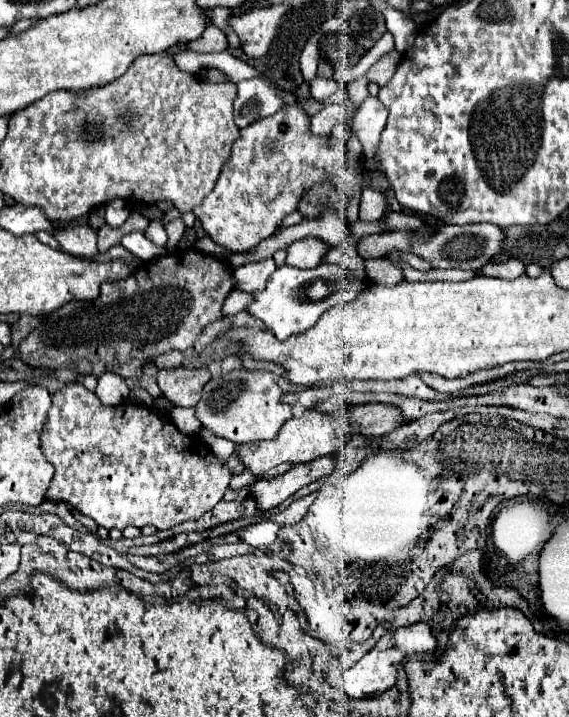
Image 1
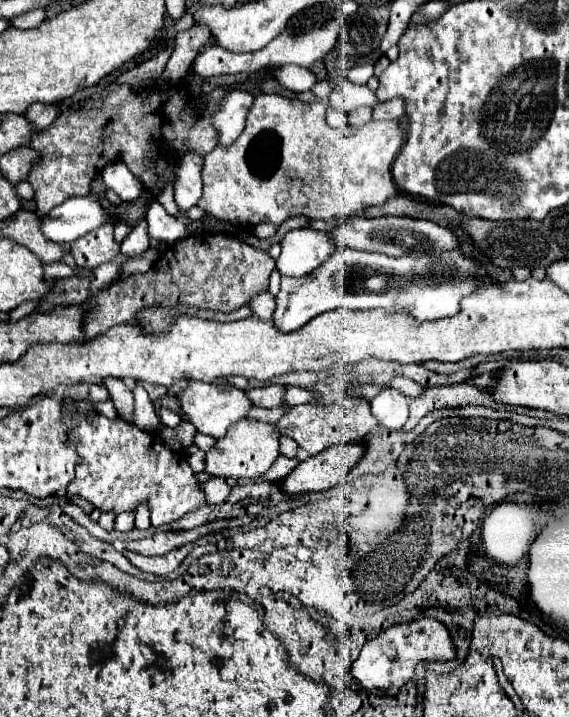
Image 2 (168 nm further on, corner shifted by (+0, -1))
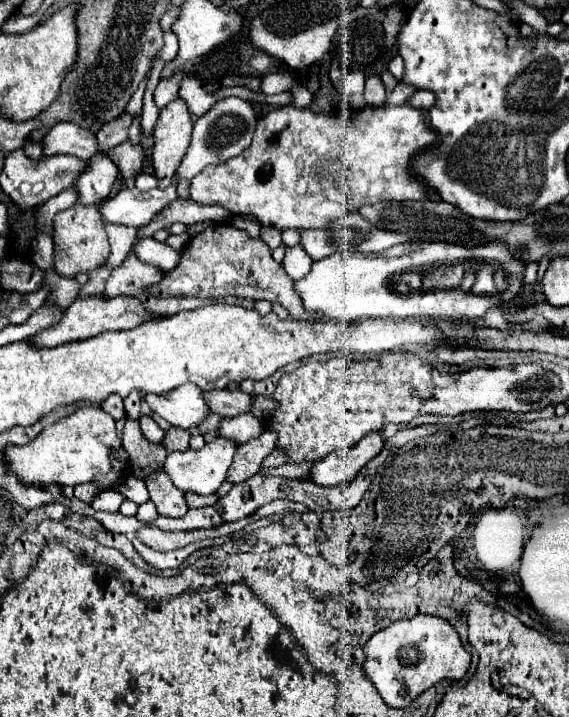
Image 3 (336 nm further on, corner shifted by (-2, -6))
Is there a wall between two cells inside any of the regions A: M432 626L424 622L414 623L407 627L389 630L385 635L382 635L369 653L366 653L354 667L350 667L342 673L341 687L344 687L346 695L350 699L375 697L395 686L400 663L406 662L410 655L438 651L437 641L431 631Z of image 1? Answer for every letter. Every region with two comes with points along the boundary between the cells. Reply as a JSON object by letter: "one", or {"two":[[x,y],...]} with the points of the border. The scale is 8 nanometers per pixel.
{"A":"one"}

